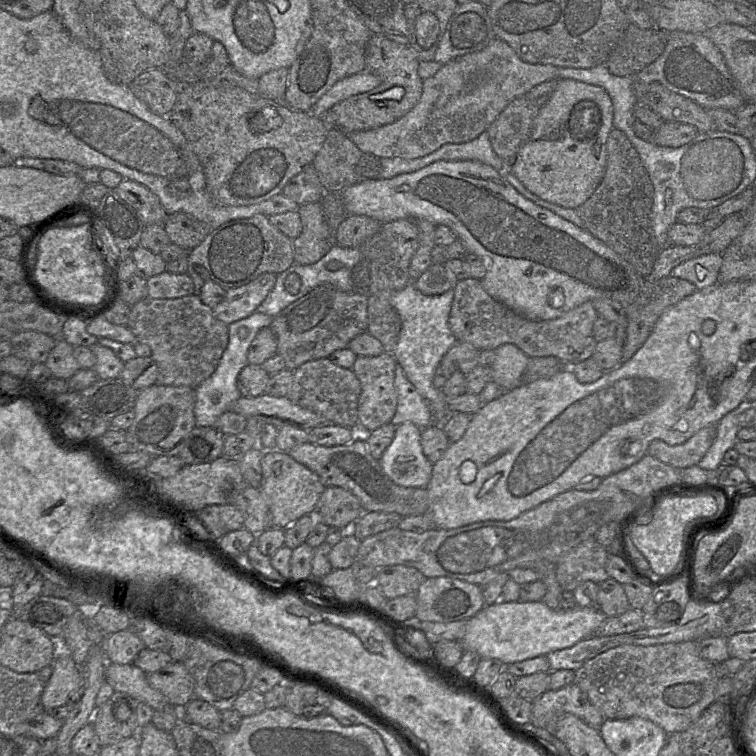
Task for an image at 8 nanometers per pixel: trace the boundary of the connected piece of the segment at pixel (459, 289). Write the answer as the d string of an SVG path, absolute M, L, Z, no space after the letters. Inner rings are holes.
M467 278L457 282L454 287L449 327L457 341L469 343L480 351L513 344L529 358L552 356L571 367L592 358L597 345L592 330L598 317L592 301L587 301L556 319L528 320L493 299L484 290L481 280Z

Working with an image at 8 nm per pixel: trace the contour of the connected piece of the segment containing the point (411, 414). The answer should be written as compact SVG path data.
M395 367L395 389L397 407L391 424L399 426L404 422L412 422L421 429L434 425L431 410L414 385L407 379L402 367Z

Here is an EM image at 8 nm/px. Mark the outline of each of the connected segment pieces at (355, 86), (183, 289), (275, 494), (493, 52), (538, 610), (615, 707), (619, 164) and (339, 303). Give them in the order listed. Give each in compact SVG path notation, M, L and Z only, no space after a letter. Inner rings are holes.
M369 70L345 77L336 82L315 104L311 110L323 118L337 103L357 94L368 92L381 84L381 79Z
M165 271L147 279L147 296L150 298L180 298L193 293L194 283L187 273L174 274Z
M265 450L261 459L262 467L262 480L260 487L258 488L265 496L266 502L270 511L270 525L271 527L277 527L285 529L297 521L300 517L306 514L314 514L316 511L316 505L318 500L324 491L324 486L320 481L318 475L309 470L304 465L298 463L293 459L288 452L282 450Z
M495 38L488 46L484 49L457 57L450 62L443 64L440 69L431 77L423 80L423 90L419 102L403 117L399 118L393 123L364 131L356 131L349 134L350 139L355 143L355 145L365 153L370 153L378 158L402 158L402 159L417 159L424 157L445 144L451 143L465 143L471 141L478 137L481 133L485 132L491 123L497 118L497 116L505 109L505 107L514 99L525 96L530 90L535 86L549 81L558 79L557 72L561 67L556 67L550 64L530 64L522 61L516 52L503 40Z
M542 600L537 602L504 602L485 605L478 613L466 620L466 630L461 643L464 650L477 653L482 659L497 659L505 666L553 651L569 648L582 639L596 634L597 627L607 616L599 608L575 607L572 610L552 610Z
M699 641L655 644L649 646L630 644L620 645L590 659L582 667L576 670L574 675L574 684L581 689L587 700L601 712L604 719L626 719L637 716L652 721L654 724L662 728L666 734L675 732L681 733L700 717L703 711L715 701L714 695L718 680L719 678L716 675L715 664L699 655Z
M613 128L607 142L604 177L590 198L576 210L583 227L648 278L661 250L651 226L654 187L637 150L627 136Z
M361 259L352 269L353 290L343 292L325 283L313 288L307 294L288 305L278 313L270 325L277 338L277 353L282 356L287 369L294 371L302 364L328 358L336 350L348 348L350 341L357 335L364 333L368 328L368 290L370 287L369 263Z

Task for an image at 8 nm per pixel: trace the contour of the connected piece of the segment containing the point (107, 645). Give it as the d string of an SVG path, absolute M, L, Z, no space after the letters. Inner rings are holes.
M126 629L110 635L105 634L101 647L108 663L132 664L146 646L135 633Z

